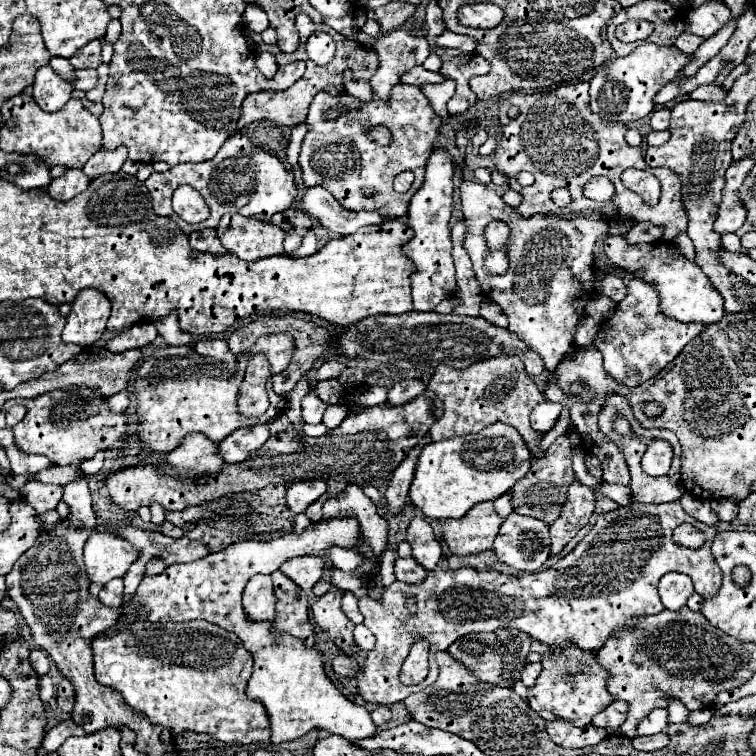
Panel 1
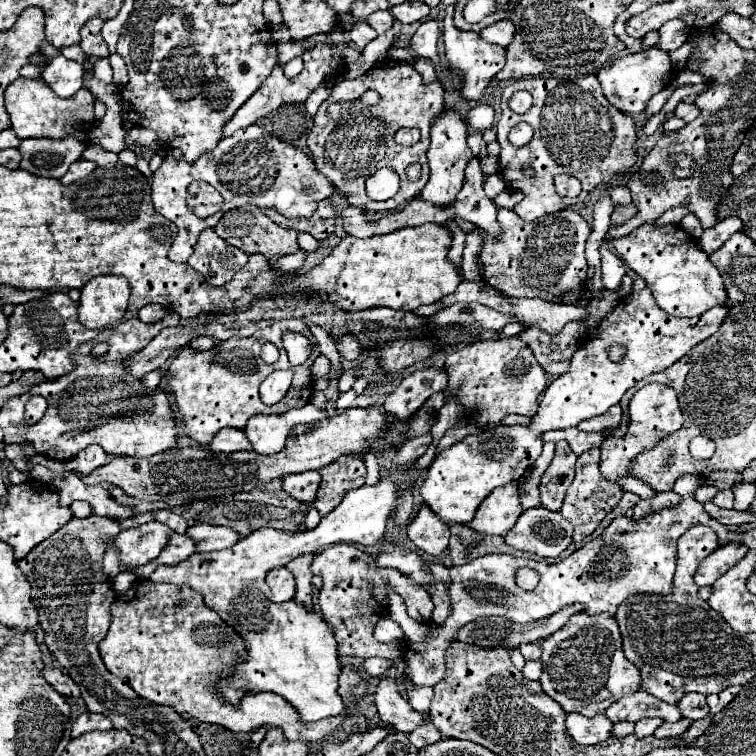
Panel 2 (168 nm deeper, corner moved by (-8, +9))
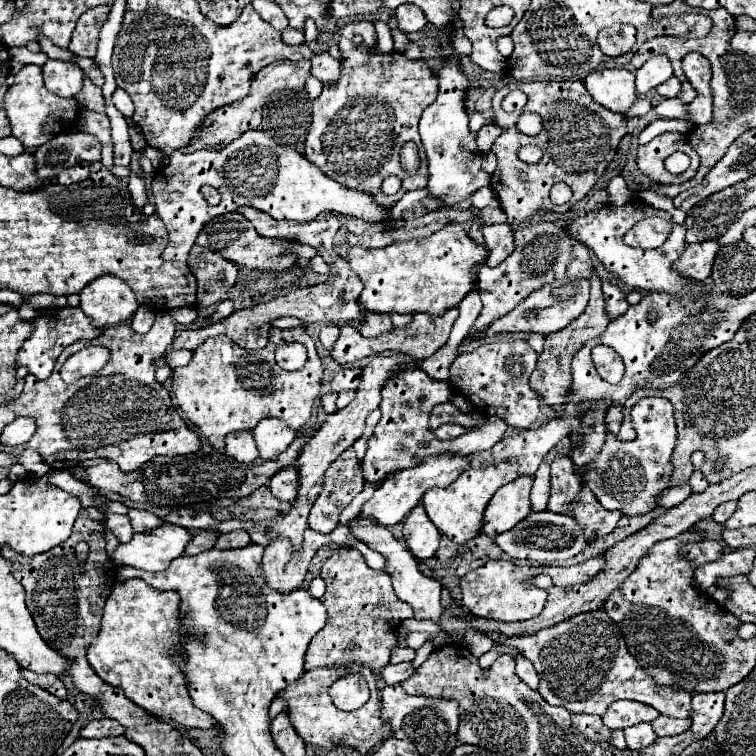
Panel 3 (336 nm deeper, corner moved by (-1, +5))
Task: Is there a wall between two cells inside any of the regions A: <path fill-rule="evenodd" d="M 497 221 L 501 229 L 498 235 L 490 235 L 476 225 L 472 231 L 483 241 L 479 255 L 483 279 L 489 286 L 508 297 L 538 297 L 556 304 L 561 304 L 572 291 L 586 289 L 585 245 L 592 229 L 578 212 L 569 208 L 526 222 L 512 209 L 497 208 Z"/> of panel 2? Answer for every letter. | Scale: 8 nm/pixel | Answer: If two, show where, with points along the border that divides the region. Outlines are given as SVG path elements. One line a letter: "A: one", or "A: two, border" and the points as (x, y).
A: one

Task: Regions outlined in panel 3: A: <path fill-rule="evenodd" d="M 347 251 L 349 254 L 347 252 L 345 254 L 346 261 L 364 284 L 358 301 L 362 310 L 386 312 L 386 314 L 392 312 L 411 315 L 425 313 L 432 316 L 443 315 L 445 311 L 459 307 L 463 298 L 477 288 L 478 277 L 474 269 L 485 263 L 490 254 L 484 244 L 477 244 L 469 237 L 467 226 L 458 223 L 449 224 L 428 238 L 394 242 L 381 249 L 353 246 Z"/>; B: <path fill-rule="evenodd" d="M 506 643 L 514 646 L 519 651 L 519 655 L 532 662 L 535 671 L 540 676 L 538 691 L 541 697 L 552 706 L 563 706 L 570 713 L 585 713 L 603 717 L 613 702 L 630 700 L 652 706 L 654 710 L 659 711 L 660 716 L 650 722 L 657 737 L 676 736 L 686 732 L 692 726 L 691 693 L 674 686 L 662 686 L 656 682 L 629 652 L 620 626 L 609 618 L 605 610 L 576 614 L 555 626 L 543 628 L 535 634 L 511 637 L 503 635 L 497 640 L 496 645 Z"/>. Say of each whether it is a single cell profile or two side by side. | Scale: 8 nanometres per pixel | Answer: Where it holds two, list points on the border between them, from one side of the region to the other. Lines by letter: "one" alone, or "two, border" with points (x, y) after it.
A: one
B: two, border (660, 715), (675, 717), (689, 717)

